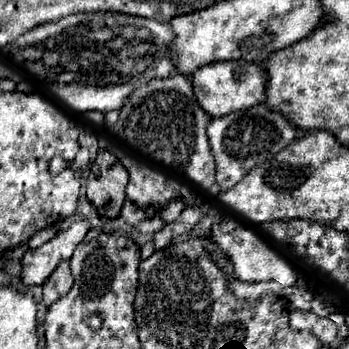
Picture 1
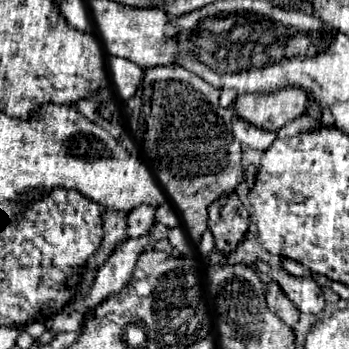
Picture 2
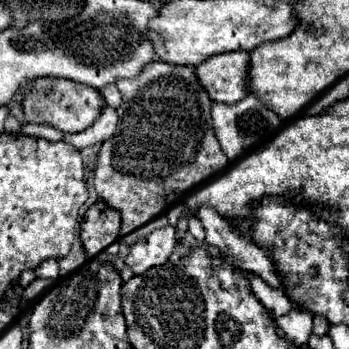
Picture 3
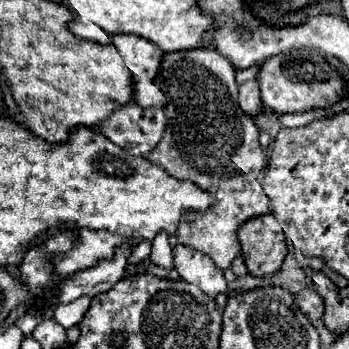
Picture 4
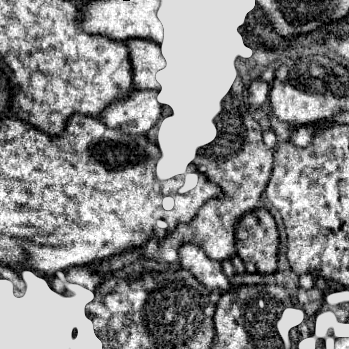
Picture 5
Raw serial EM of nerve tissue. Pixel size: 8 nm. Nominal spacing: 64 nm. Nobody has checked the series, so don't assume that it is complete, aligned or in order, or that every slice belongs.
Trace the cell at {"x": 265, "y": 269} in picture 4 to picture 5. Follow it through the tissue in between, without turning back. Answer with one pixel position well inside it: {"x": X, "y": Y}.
{"x": 258, "y": 238}

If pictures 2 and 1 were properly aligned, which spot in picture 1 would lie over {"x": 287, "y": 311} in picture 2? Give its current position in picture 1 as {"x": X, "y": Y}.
{"x": 50, "y": 288}

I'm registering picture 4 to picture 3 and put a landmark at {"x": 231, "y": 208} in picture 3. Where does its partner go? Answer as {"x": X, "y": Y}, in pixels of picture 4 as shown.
{"x": 114, "y": 224}

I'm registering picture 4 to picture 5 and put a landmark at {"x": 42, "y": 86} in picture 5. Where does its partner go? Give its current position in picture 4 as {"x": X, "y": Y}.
{"x": 52, "y": 96}

